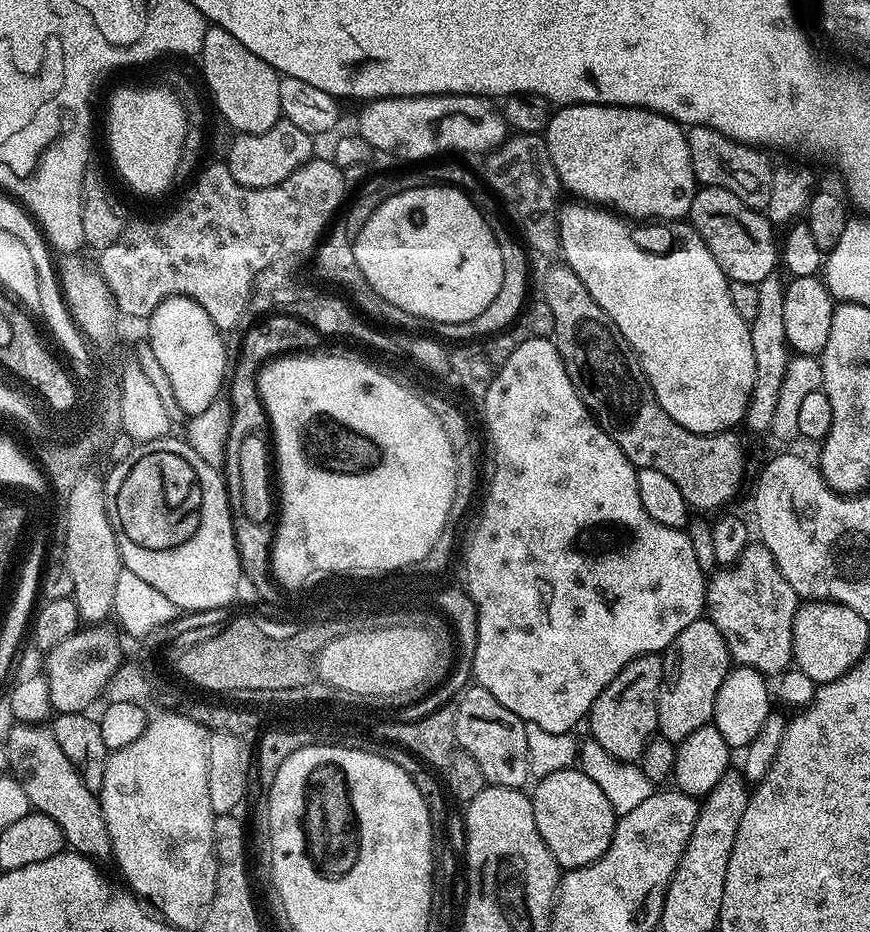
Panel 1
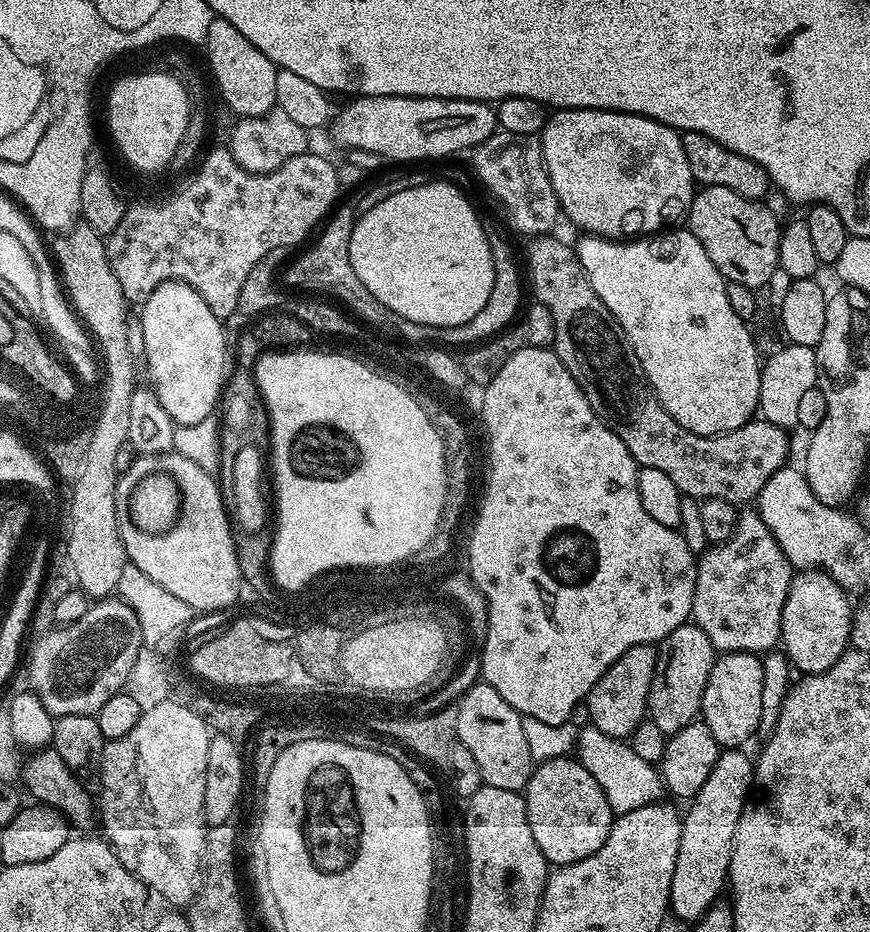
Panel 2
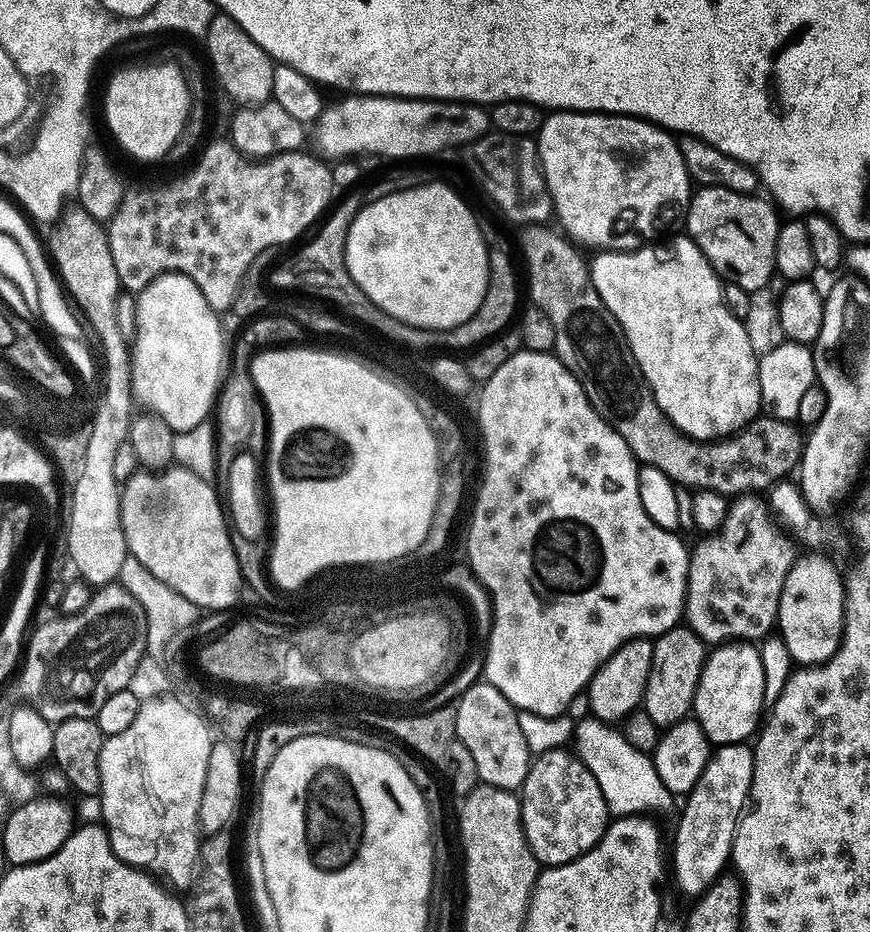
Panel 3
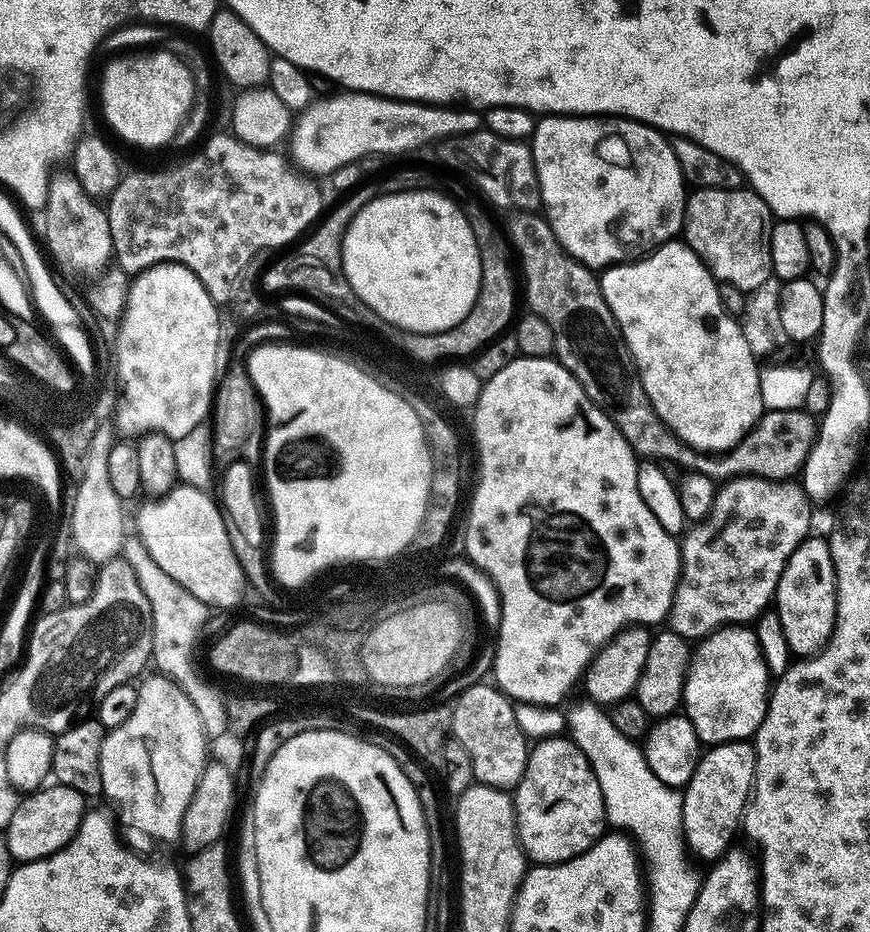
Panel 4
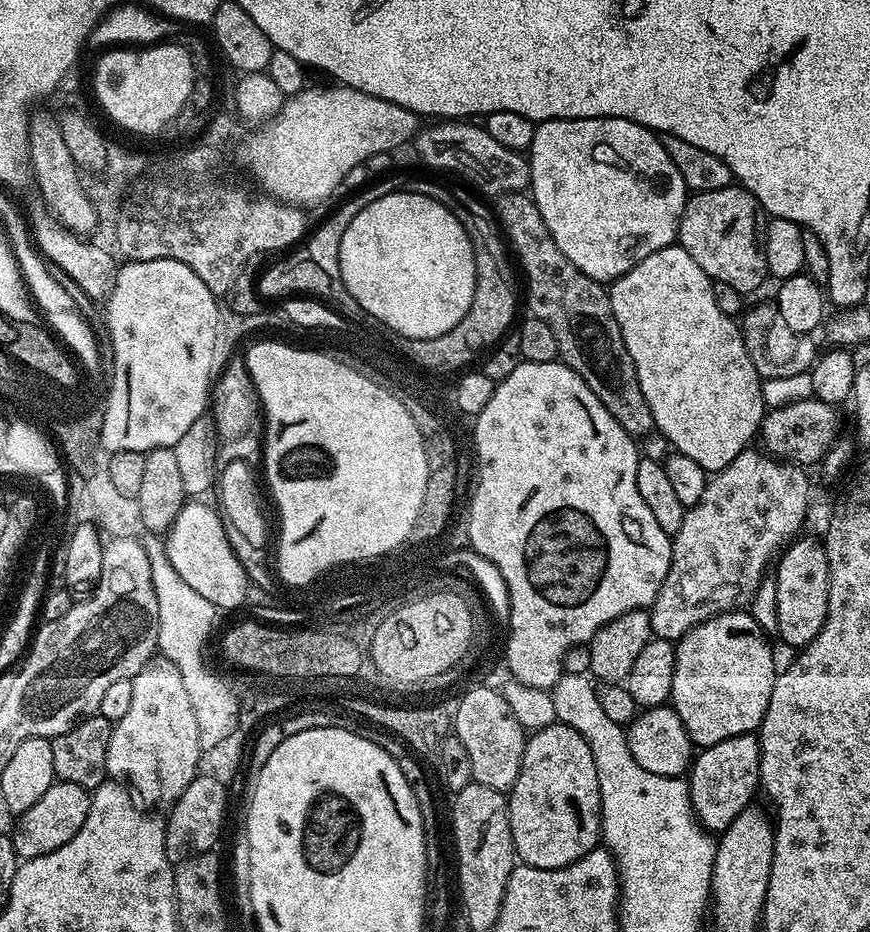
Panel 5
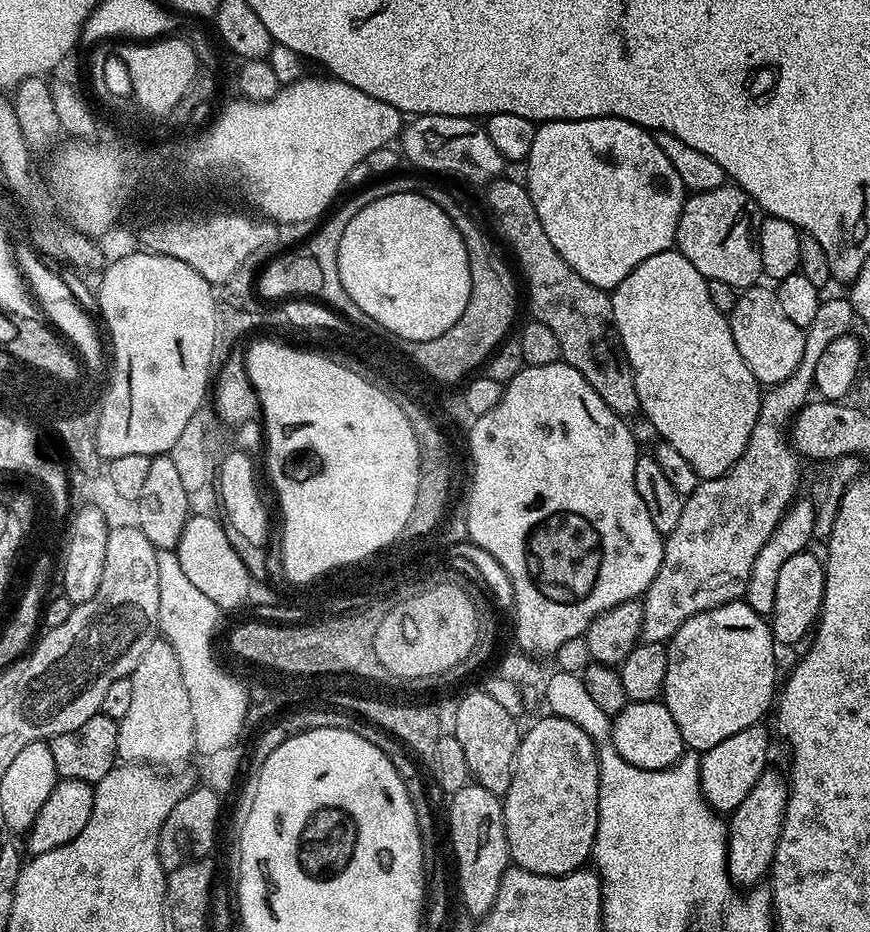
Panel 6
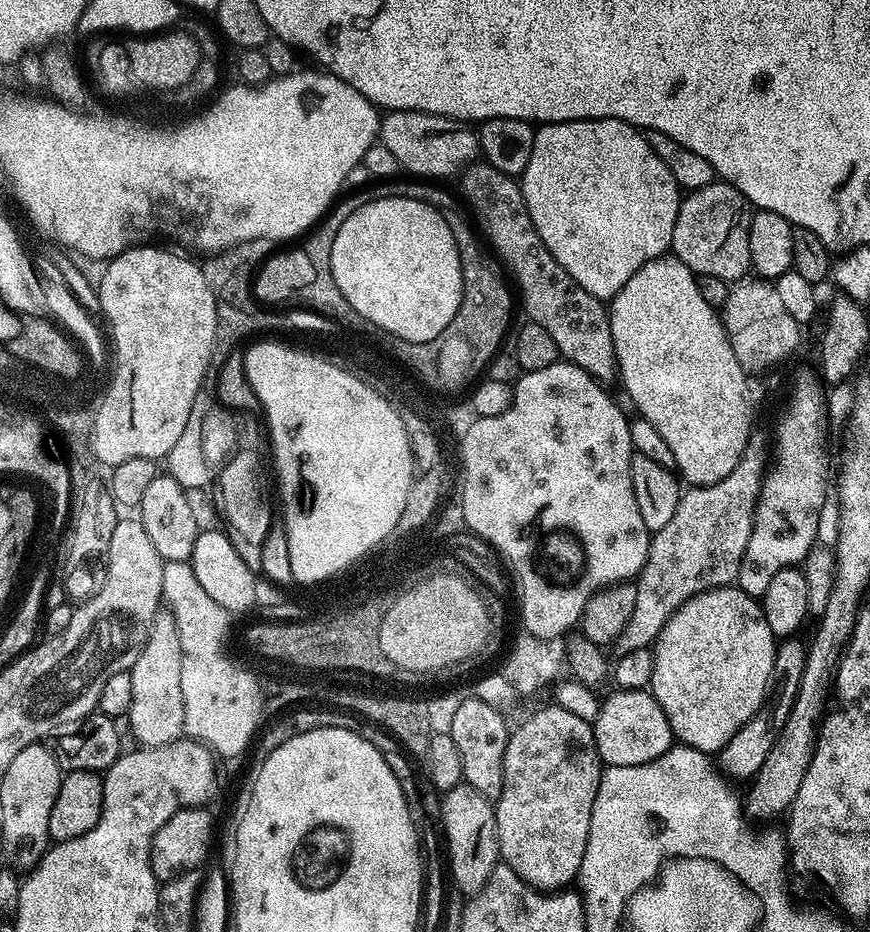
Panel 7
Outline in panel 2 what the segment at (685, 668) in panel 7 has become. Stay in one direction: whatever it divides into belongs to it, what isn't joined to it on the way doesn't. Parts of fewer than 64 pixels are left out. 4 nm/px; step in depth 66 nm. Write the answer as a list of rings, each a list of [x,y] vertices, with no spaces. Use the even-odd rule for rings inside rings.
[[[726,652],[710,670],[706,690],[702,694],[700,716],[704,725],[714,734],[716,743],[732,750],[755,737],[758,718],[762,718],[761,657],[754,652]]]

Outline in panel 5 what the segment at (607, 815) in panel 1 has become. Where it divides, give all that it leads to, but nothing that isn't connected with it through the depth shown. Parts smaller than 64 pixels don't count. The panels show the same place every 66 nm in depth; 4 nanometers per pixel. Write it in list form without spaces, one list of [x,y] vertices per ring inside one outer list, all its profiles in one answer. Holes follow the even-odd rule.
[[[555,722],[533,731],[525,739],[520,773],[507,793],[510,830],[519,863],[542,870],[558,870],[570,866],[583,856],[589,856],[602,840],[600,787],[594,754],[590,754],[590,746],[579,727],[571,728],[570,725],[568,722]]]

